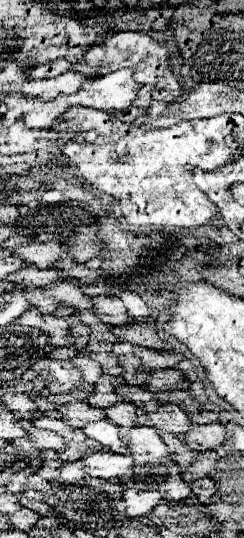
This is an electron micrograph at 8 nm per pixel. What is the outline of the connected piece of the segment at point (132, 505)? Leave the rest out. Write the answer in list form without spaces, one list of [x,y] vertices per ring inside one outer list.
[[[128,488],[124,490],[124,498],[126,498],[126,510],[128,516],[138,518],[138,516],[148,516],[154,510],[158,500],[162,496],[156,490],[136,490],[136,488]]]

